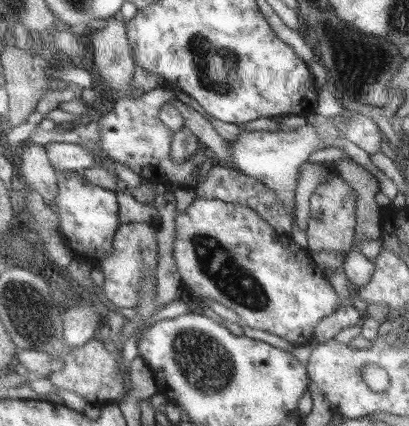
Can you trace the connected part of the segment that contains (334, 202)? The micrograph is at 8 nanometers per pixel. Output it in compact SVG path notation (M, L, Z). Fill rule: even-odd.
M330 177L326 183L318 185L310 195L310 213L308 213L308 253L318 251L348 251L354 243L356 233L356 193L342 177Z

